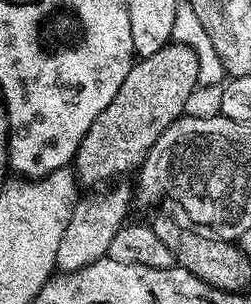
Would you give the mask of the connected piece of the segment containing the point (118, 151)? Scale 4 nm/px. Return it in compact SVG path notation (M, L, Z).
M168 42L157 54L136 59L129 74L125 74L125 82L121 82L121 90L113 94L113 102L97 114L93 126L85 130L81 146L77 146L73 168L78 183L103 186L126 177L123 176L126 172L134 173L149 154L153 142L184 115L185 102L199 85L197 54L189 46Z

